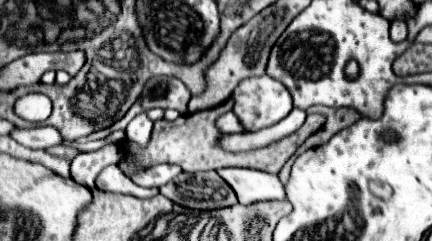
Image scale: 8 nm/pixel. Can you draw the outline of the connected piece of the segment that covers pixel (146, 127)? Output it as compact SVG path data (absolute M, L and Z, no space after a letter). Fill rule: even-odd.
M146 112L138 114L126 128L126 136L140 146L144 146L150 140L150 132L152 132L152 120L146 116Z

